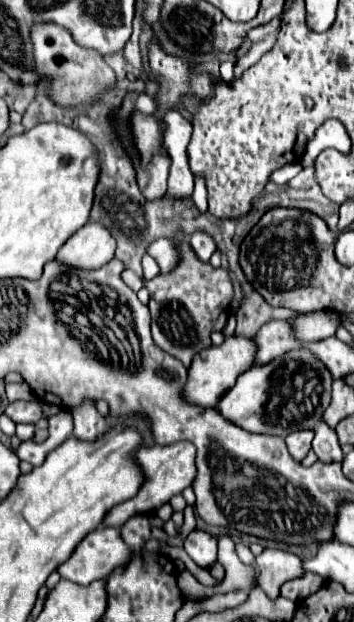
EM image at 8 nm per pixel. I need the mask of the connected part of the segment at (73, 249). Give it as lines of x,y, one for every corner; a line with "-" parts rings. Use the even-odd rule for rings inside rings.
88,221
62,245
56,259
80,269
100,269
114,257
114,251
116,243
110,231
102,223

